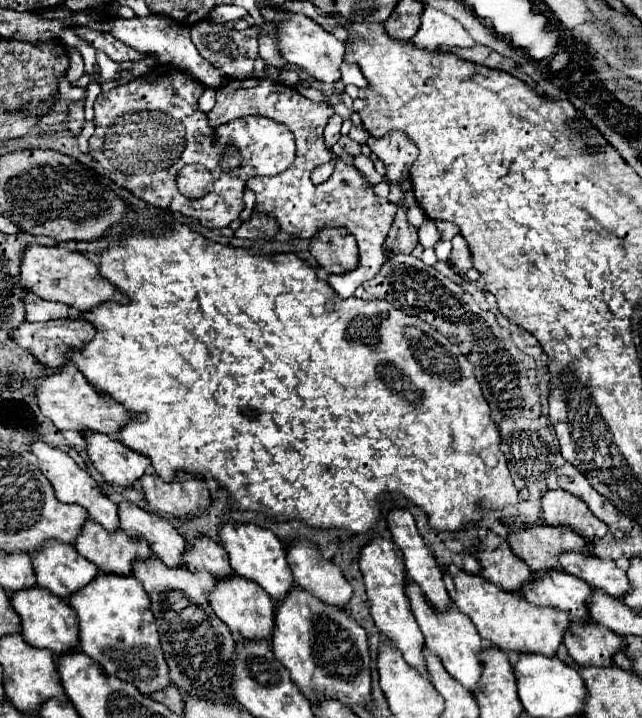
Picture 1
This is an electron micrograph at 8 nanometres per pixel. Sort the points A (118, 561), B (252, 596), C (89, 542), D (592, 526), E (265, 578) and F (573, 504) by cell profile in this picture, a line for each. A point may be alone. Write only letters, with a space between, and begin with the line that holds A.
A C
B
D F
E

